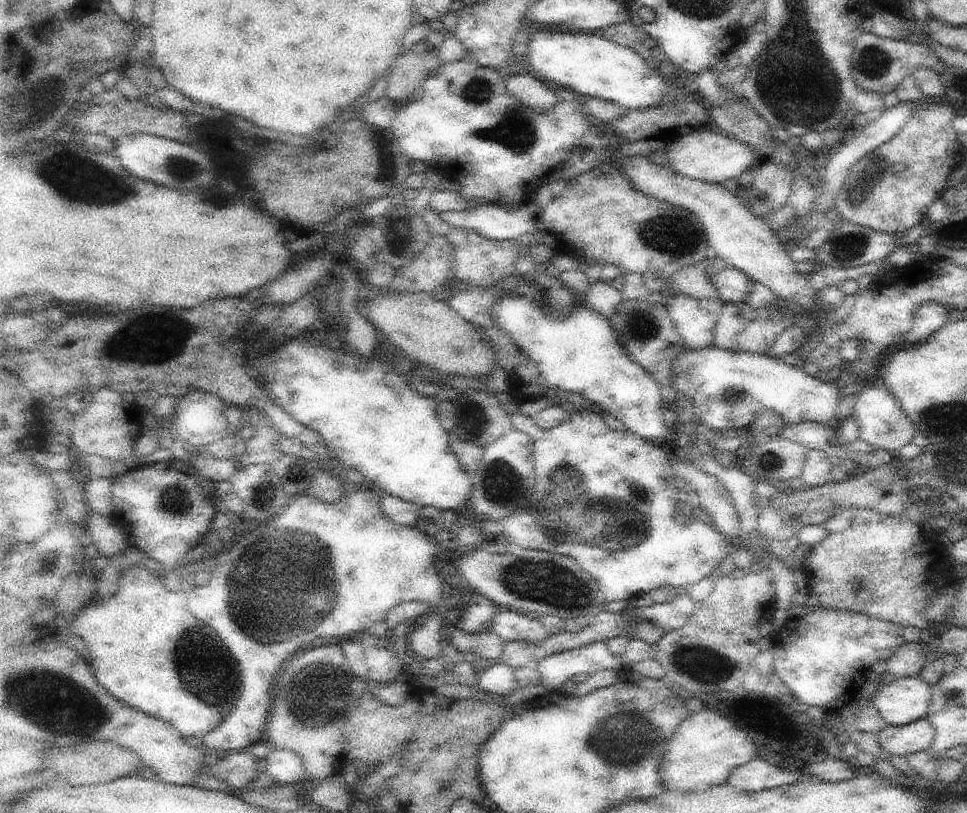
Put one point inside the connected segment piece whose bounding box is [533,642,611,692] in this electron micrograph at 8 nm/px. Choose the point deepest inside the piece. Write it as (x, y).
(554, 670)

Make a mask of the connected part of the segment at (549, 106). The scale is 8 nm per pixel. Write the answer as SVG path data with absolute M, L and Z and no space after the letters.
M532 72L510 76L505 85L522 104L538 114L553 111L559 103L555 91L544 84L544 79L535 78Z

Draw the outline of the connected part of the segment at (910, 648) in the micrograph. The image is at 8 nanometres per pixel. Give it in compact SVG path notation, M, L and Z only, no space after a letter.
M902 643L900 648L889 658L887 662L887 671L894 676L893 680L900 680L904 677L916 677L924 668L925 660L931 650L926 650L920 643Z

